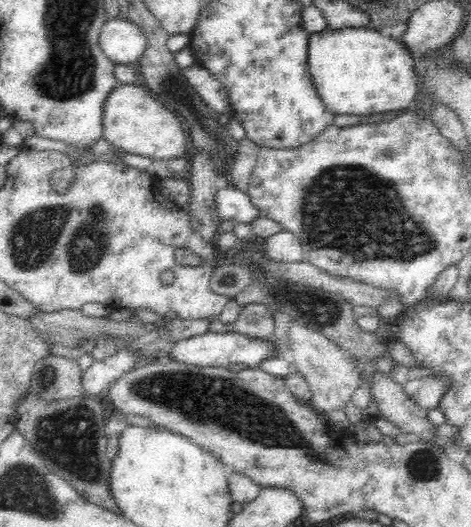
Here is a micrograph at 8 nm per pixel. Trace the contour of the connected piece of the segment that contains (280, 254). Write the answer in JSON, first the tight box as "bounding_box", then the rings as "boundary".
{"bounding_box":[265,229,304,263],"boundary":[[[287,229],[265,239],[266,252],[270,259],[277,262],[296,263],[304,260],[300,238]]]}

